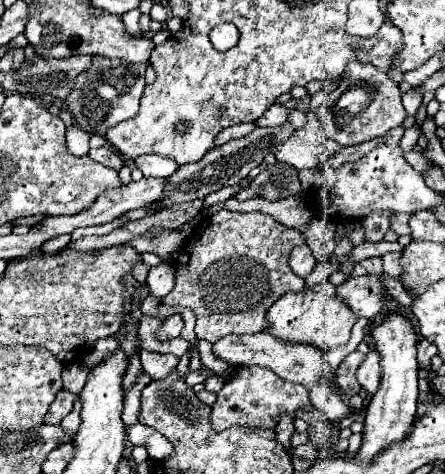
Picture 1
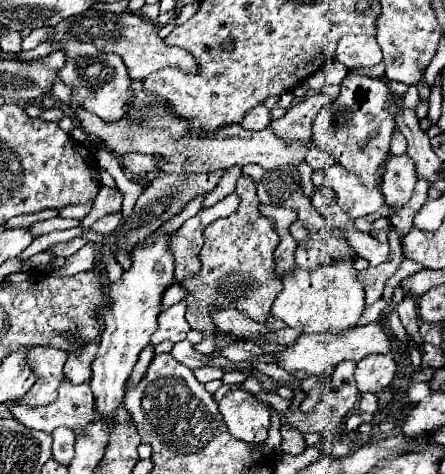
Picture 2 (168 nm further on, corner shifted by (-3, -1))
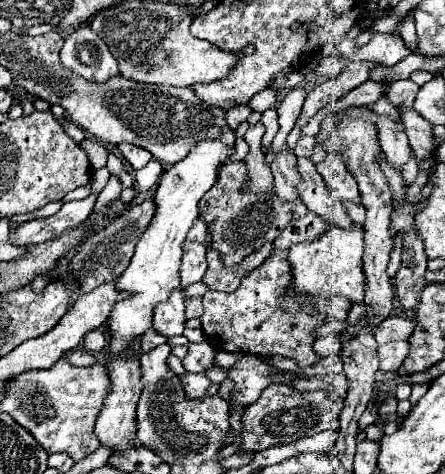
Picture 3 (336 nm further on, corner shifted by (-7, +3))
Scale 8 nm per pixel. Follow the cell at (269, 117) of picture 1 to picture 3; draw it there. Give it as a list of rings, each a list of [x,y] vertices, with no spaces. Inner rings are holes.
[[[239,105],[239,107],[235,107],[235,109],[225,111],[225,121],[227,121],[227,125],[235,131],[235,129],[239,127],[239,123],[243,123],[251,113],[253,113],[253,111],[251,111],[247,105]]]

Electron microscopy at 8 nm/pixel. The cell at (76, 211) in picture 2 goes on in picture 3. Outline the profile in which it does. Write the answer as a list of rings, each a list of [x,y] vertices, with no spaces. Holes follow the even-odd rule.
[[[106,166],[101,169],[95,170],[92,176],[92,193],[99,194],[109,181],[110,176],[111,175]]]

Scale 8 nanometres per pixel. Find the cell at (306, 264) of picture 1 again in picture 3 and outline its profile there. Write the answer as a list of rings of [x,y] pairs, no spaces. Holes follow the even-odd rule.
[[[245,161],[227,163],[215,187],[199,201],[199,217],[209,227],[209,245],[219,253],[225,265],[237,265],[243,257],[259,251],[265,241],[273,241],[289,223],[291,219],[299,219],[307,213],[307,207],[301,199],[295,201],[281,201],[275,193],[247,193],[243,189],[247,185],[247,165]]]

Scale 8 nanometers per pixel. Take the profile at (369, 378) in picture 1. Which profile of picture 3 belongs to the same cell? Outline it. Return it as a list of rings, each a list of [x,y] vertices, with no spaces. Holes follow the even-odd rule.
[[[395,341],[395,343],[381,345],[377,353],[379,353],[379,363],[381,363],[379,371],[383,373],[397,371],[409,353],[409,341]]]

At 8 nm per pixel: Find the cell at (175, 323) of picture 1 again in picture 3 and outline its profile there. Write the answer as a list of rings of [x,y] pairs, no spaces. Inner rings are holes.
[[[179,289],[171,293],[171,297],[155,307],[155,317],[153,317],[153,329],[161,335],[173,337],[181,335],[185,329],[185,299]]]

